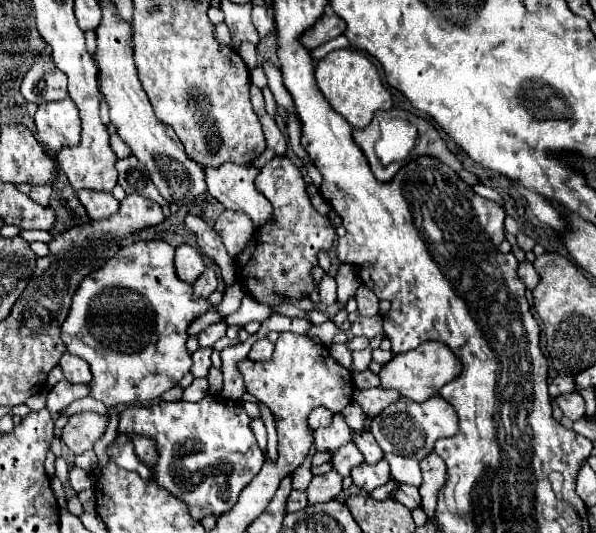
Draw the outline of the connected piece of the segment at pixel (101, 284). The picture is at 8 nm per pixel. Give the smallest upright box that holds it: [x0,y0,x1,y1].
[61,241,213,407]

